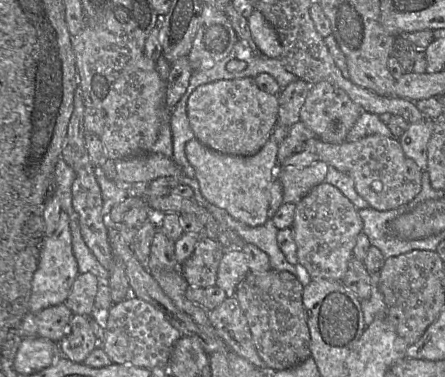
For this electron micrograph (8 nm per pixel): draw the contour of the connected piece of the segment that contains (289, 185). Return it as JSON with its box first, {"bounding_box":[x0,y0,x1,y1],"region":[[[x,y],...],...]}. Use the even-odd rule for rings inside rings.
{"bounding_box":[277,161,329,204],"region":[[[318,161],[303,168],[279,168],[277,178],[282,184],[285,203],[296,204],[320,183],[325,182],[329,165]]]}

